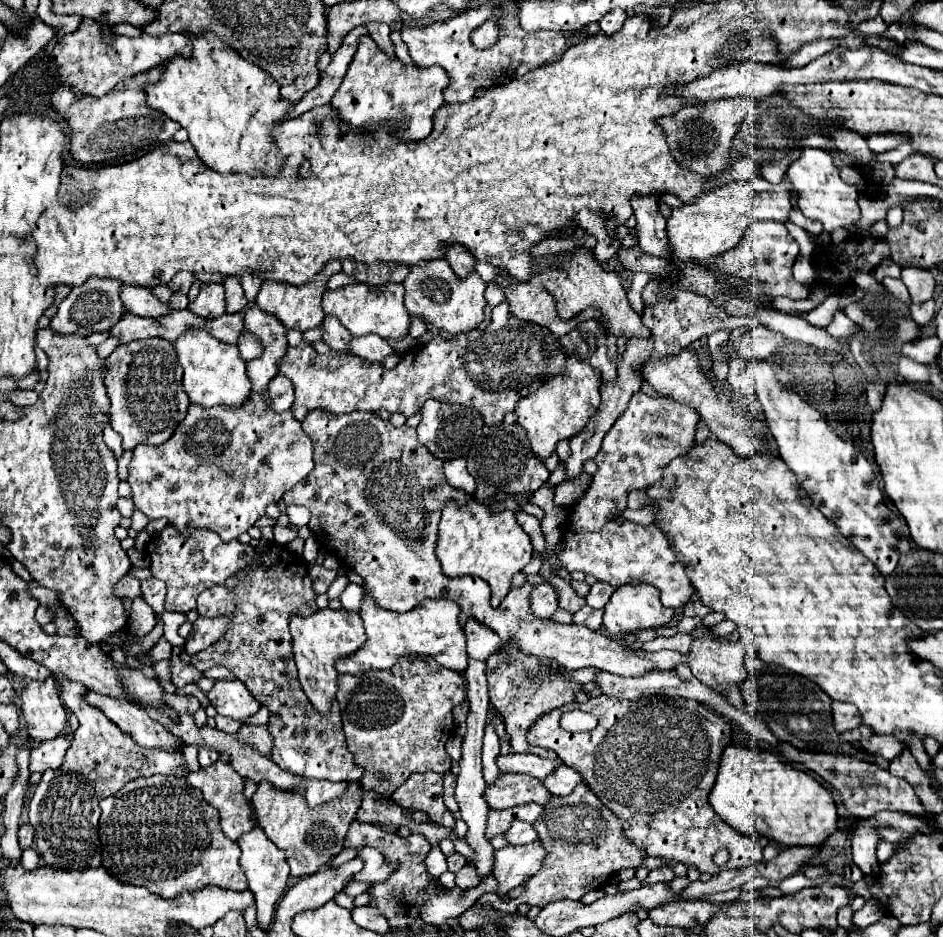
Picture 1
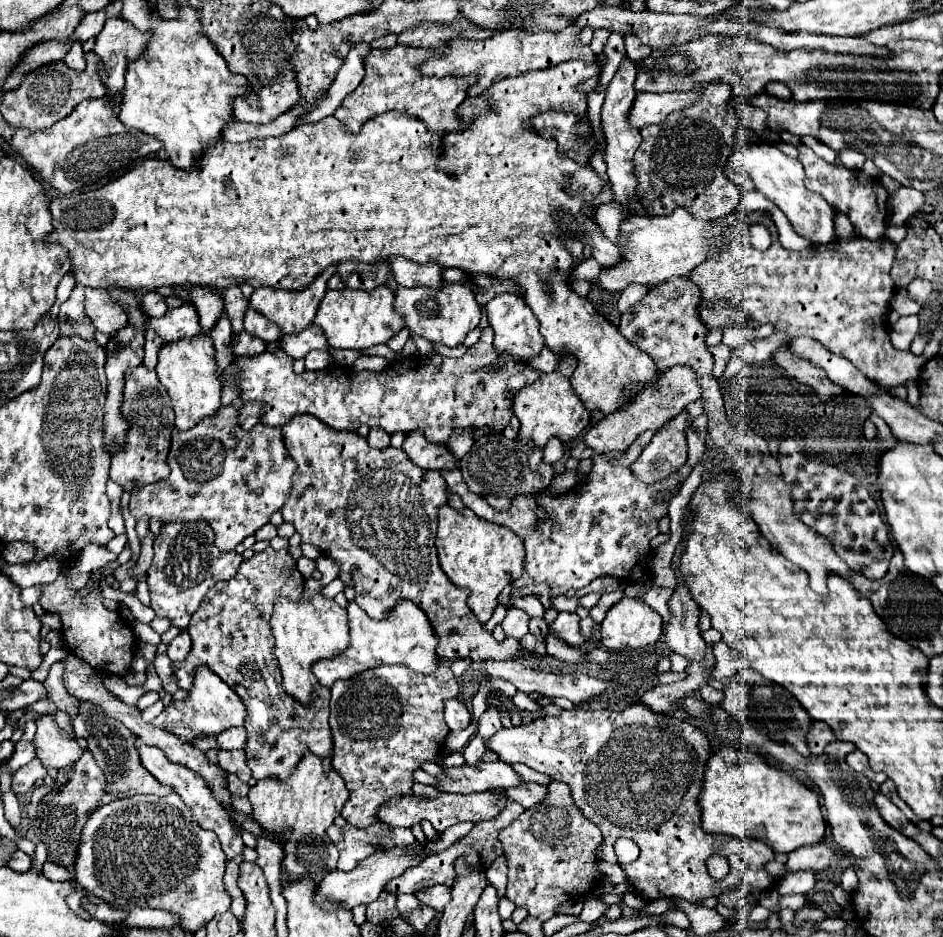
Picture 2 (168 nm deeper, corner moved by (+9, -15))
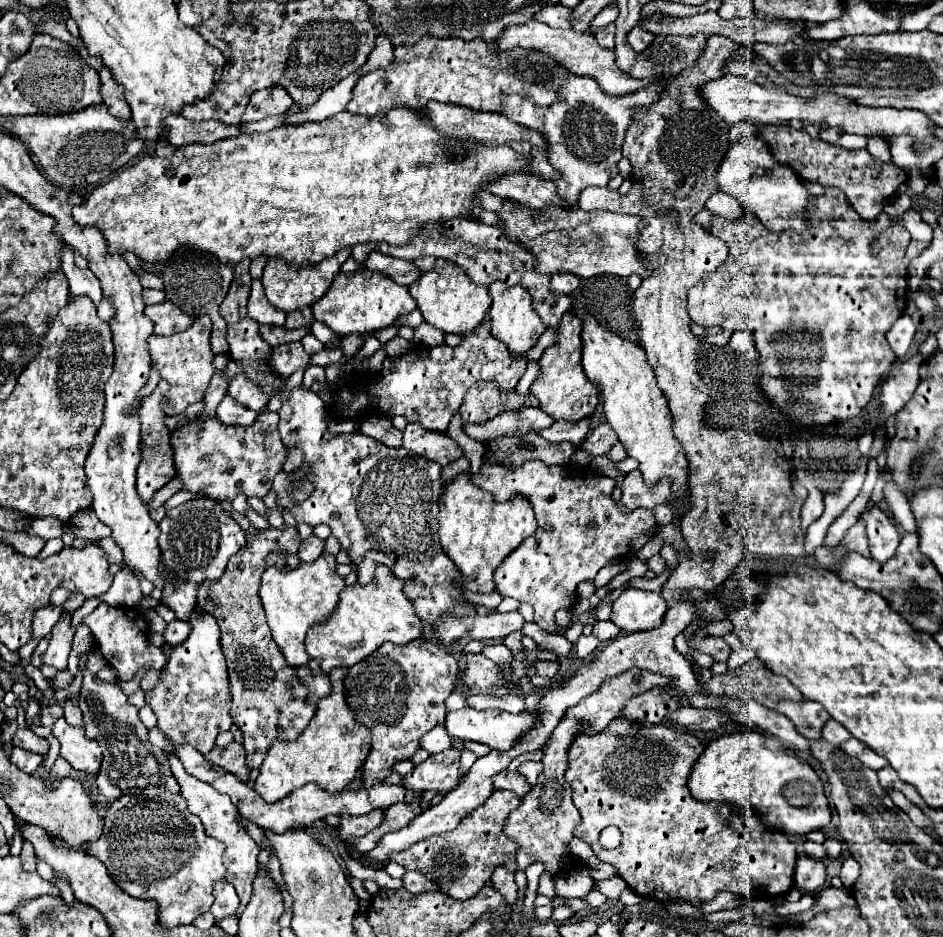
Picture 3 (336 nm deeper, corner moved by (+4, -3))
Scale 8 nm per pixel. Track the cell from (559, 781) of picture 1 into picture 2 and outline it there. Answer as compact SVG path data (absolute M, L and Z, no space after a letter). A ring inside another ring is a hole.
M524 783L524 787L514 787L506 791L510 801L520 803L524 809L534 807L536 803L542 803L548 797L548 787L538 783Z

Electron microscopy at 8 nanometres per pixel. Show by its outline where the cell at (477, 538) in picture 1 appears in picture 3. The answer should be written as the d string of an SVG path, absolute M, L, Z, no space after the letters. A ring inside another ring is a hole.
M467 473L457 475L441 493L439 499L439 541L445 555L455 563L465 577L465 589L473 593L495 591L493 573L503 559L517 549L537 529L533 505L525 495L513 495L505 503L497 503L491 493L471 483Z

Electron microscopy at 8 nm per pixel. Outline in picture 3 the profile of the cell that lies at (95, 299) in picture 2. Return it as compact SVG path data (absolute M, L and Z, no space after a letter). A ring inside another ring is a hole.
M63 247L59 257L61 257L61 271L65 273L65 277L69 281L71 295L87 295L89 299L93 299L95 305L101 303L103 291L101 291L101 283L97 283L97 277L93 275L93 271L75 267L71 247Z

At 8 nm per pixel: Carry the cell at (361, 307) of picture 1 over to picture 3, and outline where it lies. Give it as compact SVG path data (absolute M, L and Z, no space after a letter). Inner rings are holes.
M361 269L357 273L339 273L323 299L313 303L313 315L317 321L331 327L337 335L345 337L351 333L369 333L391 327L397 317L411 313L415 307L415 299L405 285L397 285L393 279L381 273Z

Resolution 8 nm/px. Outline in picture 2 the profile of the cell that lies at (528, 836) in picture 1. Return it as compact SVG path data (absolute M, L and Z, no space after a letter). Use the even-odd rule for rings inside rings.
M504 855L496 857L496 861L488 867L486 879L500 891L500 897L504 897L504 887L506 887L506 881L508 881L508 861L506 861Z

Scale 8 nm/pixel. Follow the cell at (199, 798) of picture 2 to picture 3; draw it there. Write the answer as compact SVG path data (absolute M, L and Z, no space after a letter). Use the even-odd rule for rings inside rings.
M171 755L169 757L169 767L175 775L175 779L179 781L181 785L181 795L187 799L187 807L193 815L197 815L205 827L205 833L209 837L215 837L219 839L221 843L225 843L225 853L223 853L223 863L227 867L227 879L235 885L237 889L237 895L241 899L241 905L237 909L237 917L241 917L241 913L245 911L245 905L249 903L251 899L251 893L253 893L253 881L257 877L257 871L259 871L259 861L257 861L257 855L259 855L259 845L249 837L249 833L239 825L237 821L237 807L231 803L231 799L227 795L221 795L217 793L213 787L209 787L207 783L195 779L193 775L189 775L185 771L185 767L181 767L181 761Z

